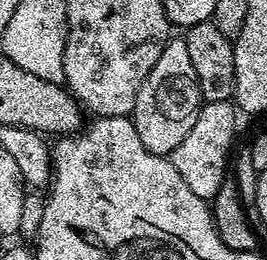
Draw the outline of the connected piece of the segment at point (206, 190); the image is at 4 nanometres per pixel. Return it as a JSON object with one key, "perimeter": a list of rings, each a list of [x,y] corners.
{"perimeter":[[[231,100],[204,103],[197,114],[197,122],[193,122],[193,130],[189,130],[189,135],[177,146],[177,150],[171,152],[171,164],[197,198],[210,202],[217,190],[221,190],[221,182],[225,182],[229,175],[227,159],[231,156],[231,143],[235,140],[235,116],[237,108]]]}

